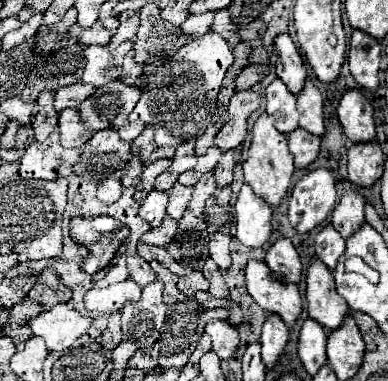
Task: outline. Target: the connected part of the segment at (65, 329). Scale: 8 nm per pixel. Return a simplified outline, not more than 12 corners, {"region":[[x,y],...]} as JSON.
{"region":[[69,303],[29,321],[49,351],[65,351],[91,325]]}

